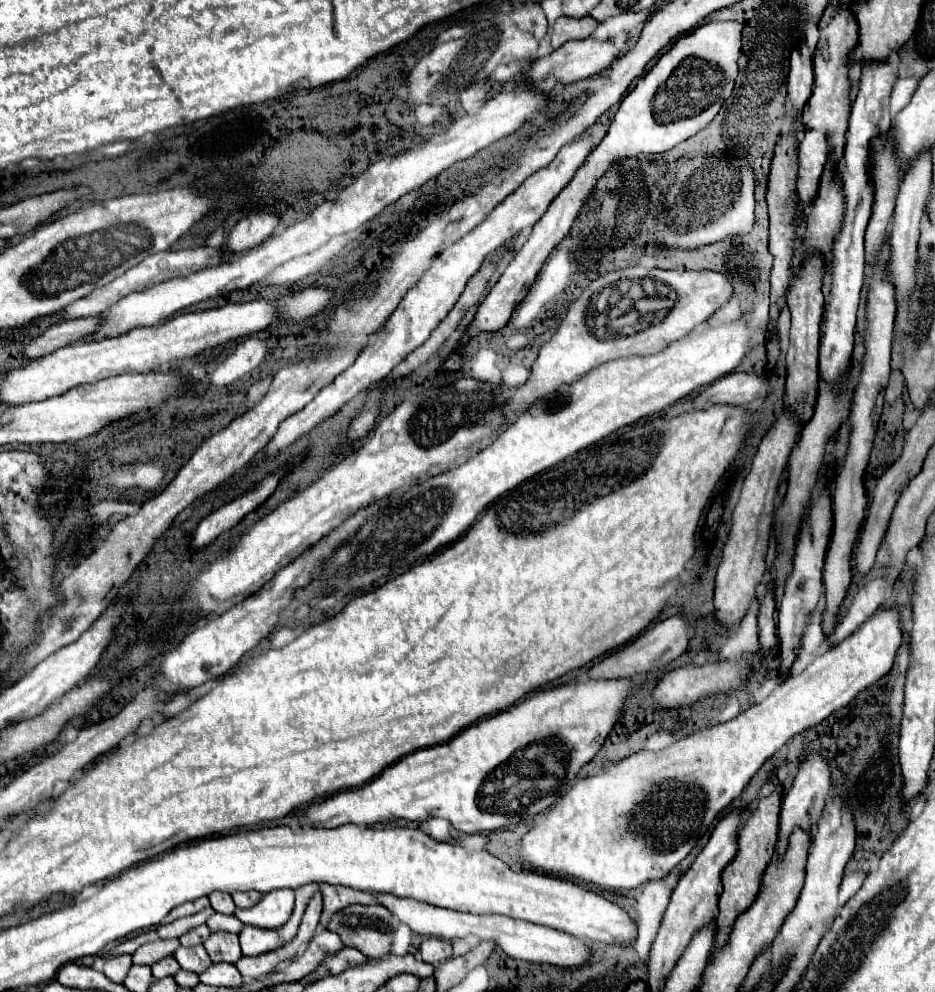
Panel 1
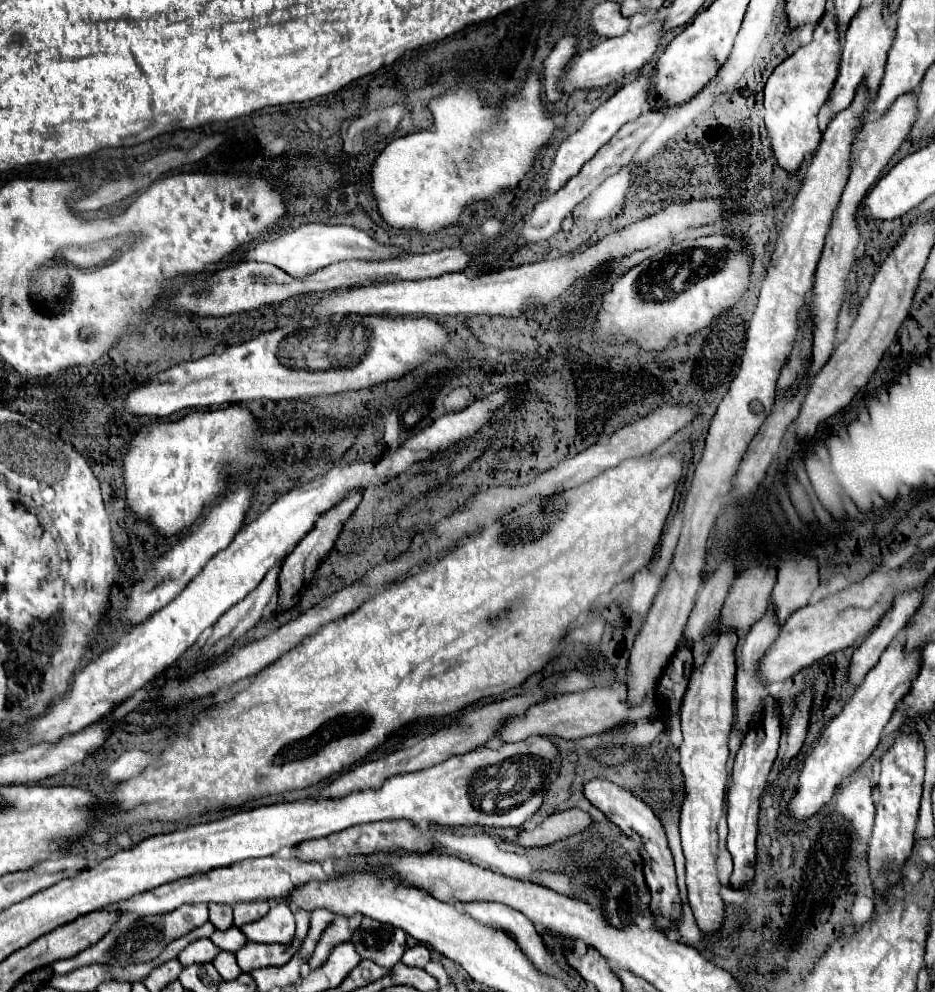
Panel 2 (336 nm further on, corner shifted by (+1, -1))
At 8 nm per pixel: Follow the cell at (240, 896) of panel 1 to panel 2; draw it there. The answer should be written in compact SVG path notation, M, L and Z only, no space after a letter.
M237 902L233 904L233 916L235 926L243 926L247 922L255 922L263 918L269 912L269 902Z

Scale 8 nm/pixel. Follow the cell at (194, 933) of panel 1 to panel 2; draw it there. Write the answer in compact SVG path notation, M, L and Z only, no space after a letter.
M201 938L201 940L191 942L191 944L177 956L177 960L181 962L181 966L203 964L203 962L211 962L217 954L219 954L217 946L213 946L213 942L211 942L209 938Z

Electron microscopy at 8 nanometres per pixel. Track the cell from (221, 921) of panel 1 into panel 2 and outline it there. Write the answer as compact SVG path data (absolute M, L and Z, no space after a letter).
M231 926L229 930L215 930L211 934L211 942L227 952L237 952L241 946L245 946L247 938L245 934L241 934L241 930L237 926Z

